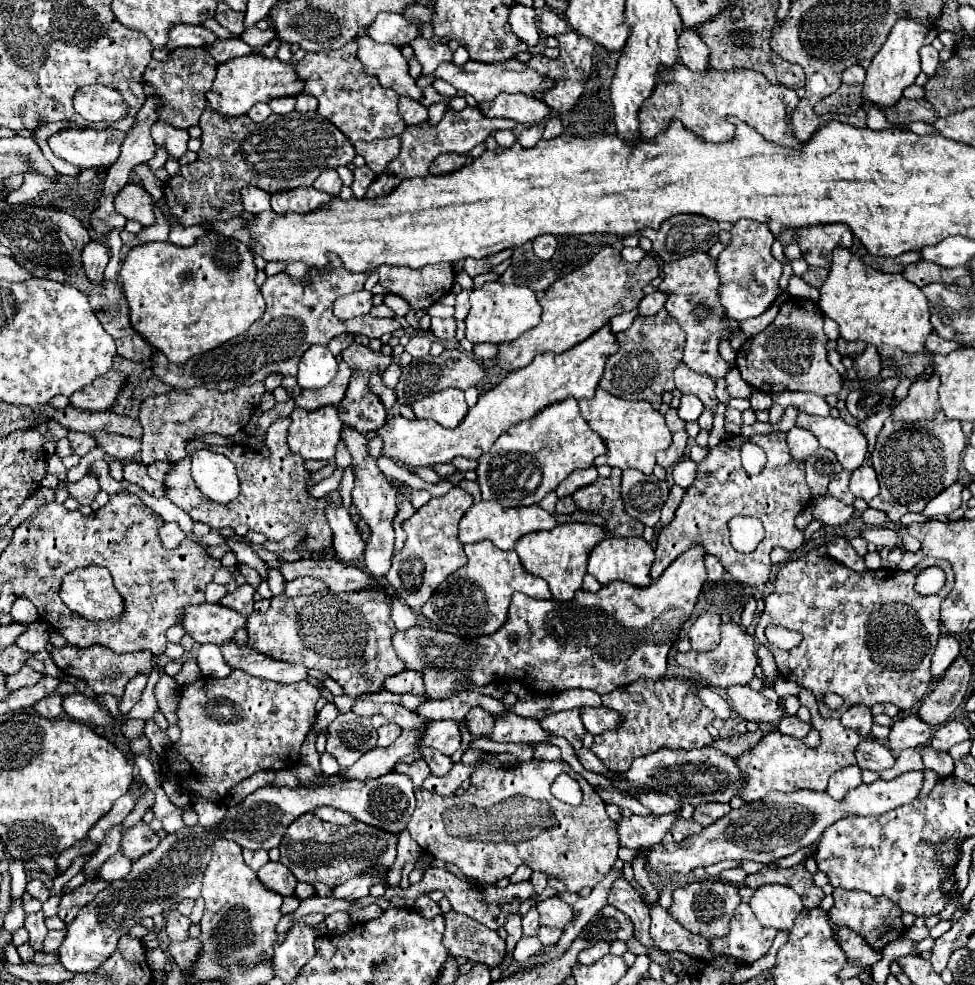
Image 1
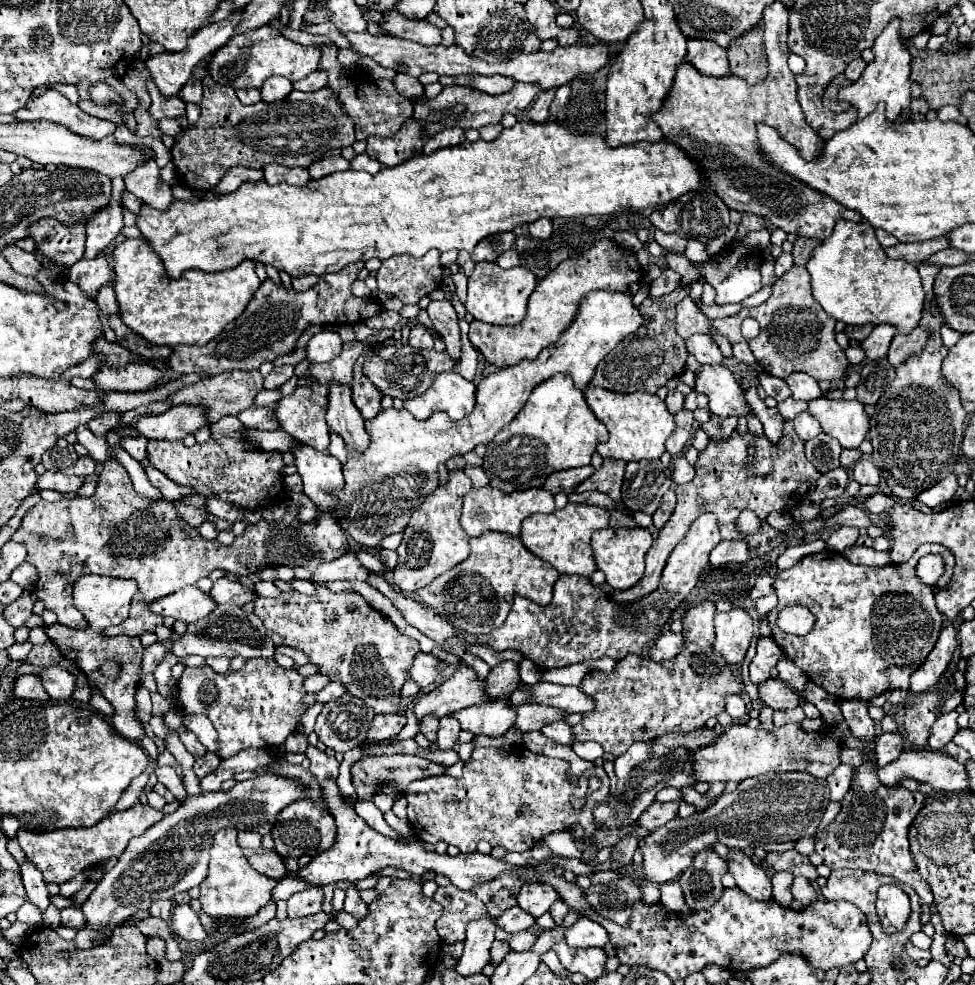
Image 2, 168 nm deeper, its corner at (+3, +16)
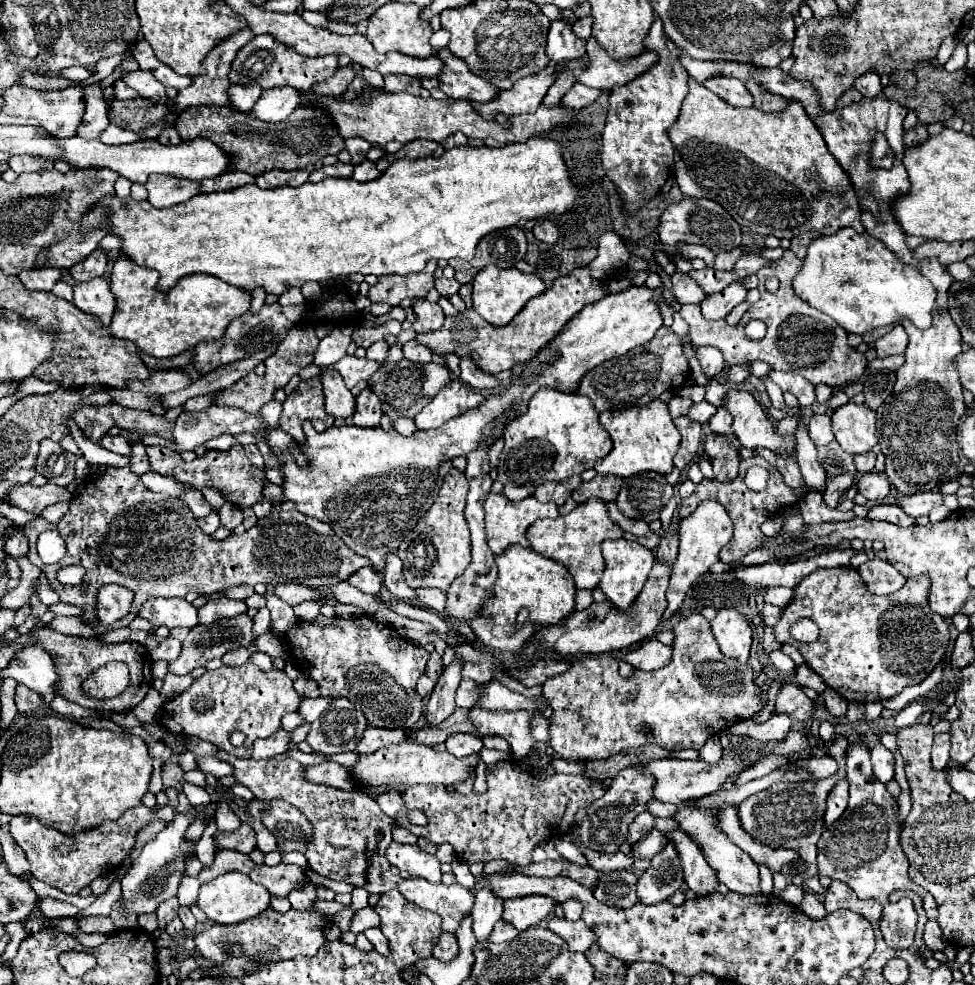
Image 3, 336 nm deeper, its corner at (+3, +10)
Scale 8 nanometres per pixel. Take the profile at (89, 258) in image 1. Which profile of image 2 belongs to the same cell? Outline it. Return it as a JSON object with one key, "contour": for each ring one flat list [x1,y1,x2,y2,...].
{"contour":[[99,252,95,258,83,258,79,262,75,262,67,274,69,280,73,280,75,284,79,284,87,296,95,298,99,288,113,280,113,272,109,270,107,264,107,256,105,252]]}

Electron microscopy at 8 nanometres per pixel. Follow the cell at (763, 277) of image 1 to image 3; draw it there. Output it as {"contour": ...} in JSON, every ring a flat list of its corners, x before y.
{"contour":[[741,280,733,282,731,286,727,286,723,292,719,294,709,294,703,302,701,302,701,314,707,320,721,320,725,318,737,304,741,304,747,296,747,290,743,288]]}

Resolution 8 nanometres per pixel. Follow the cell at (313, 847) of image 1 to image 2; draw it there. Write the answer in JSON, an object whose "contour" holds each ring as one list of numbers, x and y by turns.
{"contour":[[309,798,305,800,297,800,293,804,289,804,285,810,281,810,281,816,277,816,277,824,271,832,273,840,275,840,275,850,283,856,283,858,301,858,301,856,317,856,325,850,329,850,335,844,335,836,337,836,337,826,333,816,329,814,329,810,325,808,325,804,321,800,313,802]]}

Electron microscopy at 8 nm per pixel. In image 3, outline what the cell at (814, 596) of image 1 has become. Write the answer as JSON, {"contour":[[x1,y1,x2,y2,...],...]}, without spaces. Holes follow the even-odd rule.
{"contour":[[821,568,809,574,809,578,801,582,801,586,797,586,791,604,785,608,781,620,775,624,775,638,783,644,787,642,797,646,805,662,823,678,823,682,831,690,839,692,845,700,859,704,887,700,897,696,907,686,923,682,943,660,945,650,949,646,949,624,945,618,941,618,927,606,927,592,929,578,917,576,907,580,905,586,893,594,873,596,869,594,869,590,865,590,865,584,861,582,861,576,855,568],[801,618,809,618,819,626,819,640,803,644,791,636,791,626]]}

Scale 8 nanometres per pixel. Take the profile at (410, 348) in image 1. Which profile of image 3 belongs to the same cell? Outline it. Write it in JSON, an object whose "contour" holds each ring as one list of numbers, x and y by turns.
{"contour":[[409,340,407,344,403,344,403,354,405,354,407,360,411,360,411,362,421,362,421,364,425,364,425,362,429,362,429,360,433,358,431,350,429,350,427,346,419,344,417,340]]}

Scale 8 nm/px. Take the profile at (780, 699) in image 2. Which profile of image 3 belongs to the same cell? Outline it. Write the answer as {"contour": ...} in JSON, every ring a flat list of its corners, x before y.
{"contour":[[785,684,777,692,777,714,787,714,793,720,807,722,815,714,815,702,807,698,797,684]]}

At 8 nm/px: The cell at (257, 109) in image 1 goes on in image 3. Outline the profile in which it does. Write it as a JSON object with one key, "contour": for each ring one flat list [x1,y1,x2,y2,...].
{"contour":[[231,84,229,90,227,90,229,102,231,102,237,110,241,110,241,112,249,112,249,110,255,106,255,102,259,100,261,92,263,92,263,90,261,90,261,86,257,86,257,84,249,84,249,86]]}

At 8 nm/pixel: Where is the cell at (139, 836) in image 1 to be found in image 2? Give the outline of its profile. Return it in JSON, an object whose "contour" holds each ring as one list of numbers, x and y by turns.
{"contour":[[133,804,131,808,111,814,91,828,65,828,65,830,45,832,45,834,25,832,25,828,19,828,17,842,21,844,27,860,41,870,45,882,61,884,65,880,75,878,85,868,101,864,105,858,121,856,121,852,125,850,127,842,133,836,141,836,147,828,151,828,161,818,163,818,163,812,153,810,149,804]]}

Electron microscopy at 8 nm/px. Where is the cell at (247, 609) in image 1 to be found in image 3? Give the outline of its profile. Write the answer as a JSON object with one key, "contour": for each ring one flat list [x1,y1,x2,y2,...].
{"contour":[[231,598,209,600,205,606,199,608,199,624,213,624,221,618,233,618,243,612,247,612,247,604,243,600,231,600]]}

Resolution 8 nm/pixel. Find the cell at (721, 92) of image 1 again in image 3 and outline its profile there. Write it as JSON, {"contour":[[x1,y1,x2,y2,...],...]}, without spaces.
{"contour":[[689,78,689,94,683,100,679,120,669,128,669,138,677,154,675,178,681,192,685,196,719,202,741,224,743,230,761,236,773,234,777,238,793,238,809,230,833,234,845,226,865,232,861,208,849,176,833,158,833,154,829,154,819,128,799,102,789,102,789,108,773,114,765,114,757,108,737,110,735,106,721,102,703,84]]}

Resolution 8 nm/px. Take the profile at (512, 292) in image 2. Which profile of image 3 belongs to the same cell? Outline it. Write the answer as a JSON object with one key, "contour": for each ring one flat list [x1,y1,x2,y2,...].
{"contour":[[485,266,473,276,473,308,493,326,509,324,515,314,537,294,543,294,547,288,537,274,525,274,517,268,499,270,497,266]]}

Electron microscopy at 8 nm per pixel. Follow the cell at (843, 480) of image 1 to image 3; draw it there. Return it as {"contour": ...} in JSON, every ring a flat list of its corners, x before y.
{"contour":[[867,452,867,454,855,456,855,466,857,466,857,470,859,470,861,474,873,472,873,470,875,470,875,458,877,458,875,452]]}

